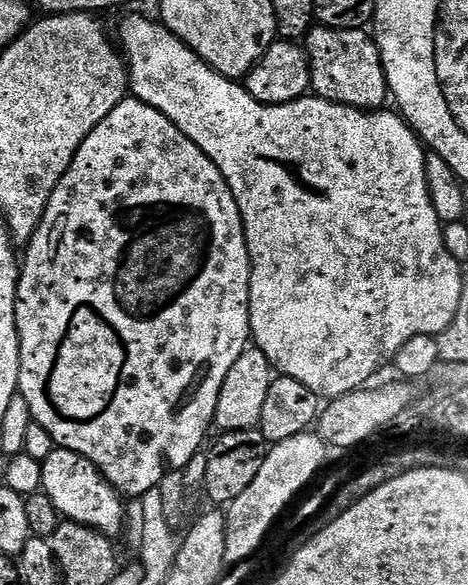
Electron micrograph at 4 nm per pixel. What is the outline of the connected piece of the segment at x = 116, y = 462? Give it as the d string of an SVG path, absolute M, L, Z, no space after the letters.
M128 96L116 108L112 108L112 112L108 112L108 116L104 116L104 120L100 120L100 124L96 124L96 128L92 128L92 132L84 140L84 144L80 144L80 148L76 152L76 156L72 160L72 164L68 168L68 172L64 172L64 176L60 180L60 184L56 184L56 188L52 192L52 196L48 200L48 208L42 217L42 223L36 228L36 232L30 237L28 245L25 247L26 259L23 257L20 262L20 273L18 275L18 299L16 300L16 328L18 329L18 347L20 348L20 376L18 377L18 393L22 394L28 402L33 421L37 425L50 433L55 447L62 447L78 453L82 457L94 464L100 473L111 483L115 490L127 499L141 499L142 494L149 490L157 490L163 485L161 483L166 478L166 473L169 470L182 472L192 456L203 449L202 441L206 438L206 433L212 430L215 425L215 414L217 412L217 398L220 396L221 389L224 386L225 377L231 371L244 351L248 348L248 343L251 341L252 335L250 332L250 253L246 247L246 233L242 227L242 217L238 211L236 200L232 196L232 192L228 188L228 184L224 180L224 176L220 172L220 168L216 168L216 164L210 157L201 150L188 136L184 136L184 132L180 132L180 128L168 116L161 114L156 108L152 108L146 102L140 99Z

